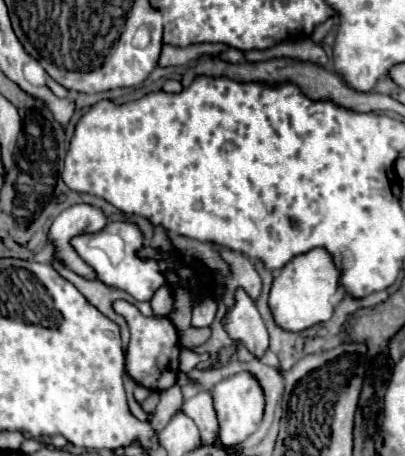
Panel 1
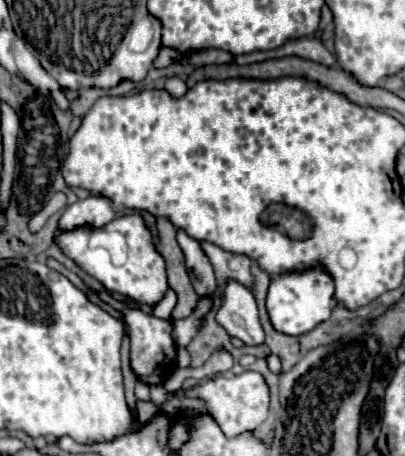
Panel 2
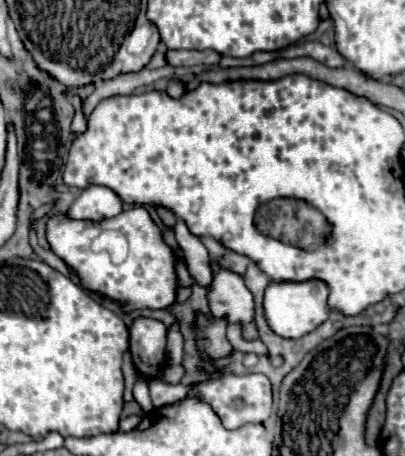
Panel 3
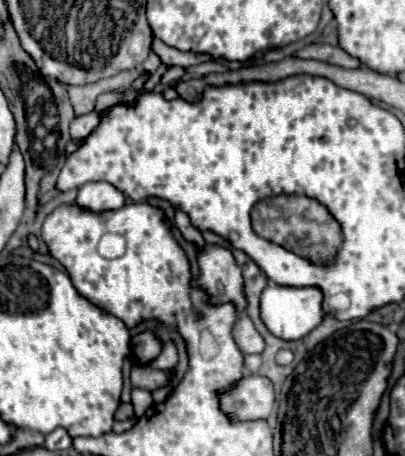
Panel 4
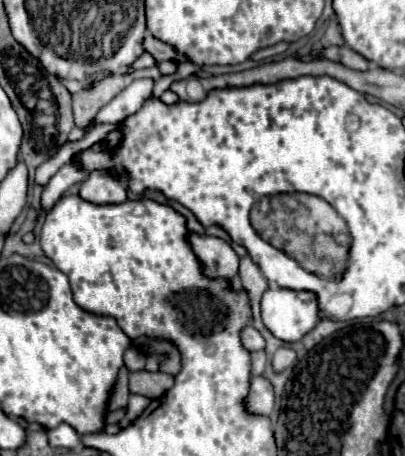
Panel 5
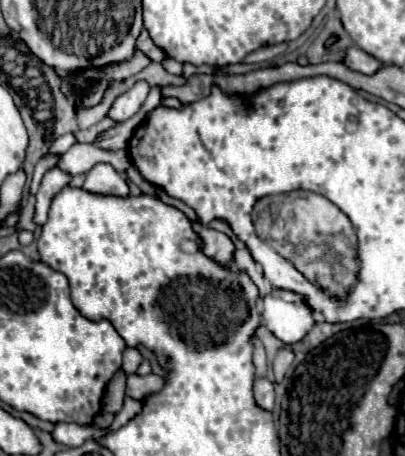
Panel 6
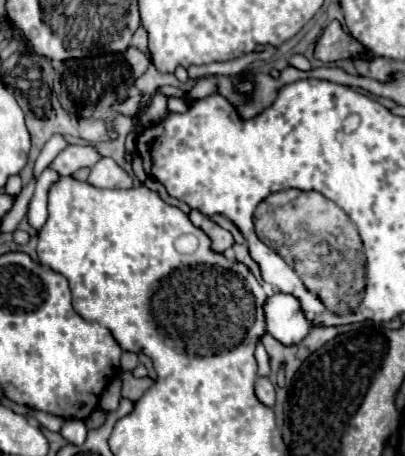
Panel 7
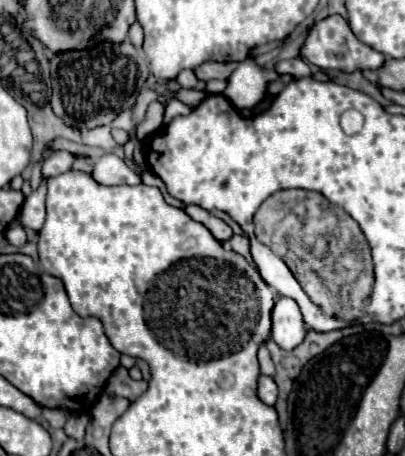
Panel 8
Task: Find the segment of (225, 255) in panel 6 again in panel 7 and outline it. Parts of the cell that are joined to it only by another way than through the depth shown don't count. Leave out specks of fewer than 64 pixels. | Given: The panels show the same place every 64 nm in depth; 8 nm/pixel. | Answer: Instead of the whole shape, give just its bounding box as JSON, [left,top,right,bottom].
[190,210,234,254]

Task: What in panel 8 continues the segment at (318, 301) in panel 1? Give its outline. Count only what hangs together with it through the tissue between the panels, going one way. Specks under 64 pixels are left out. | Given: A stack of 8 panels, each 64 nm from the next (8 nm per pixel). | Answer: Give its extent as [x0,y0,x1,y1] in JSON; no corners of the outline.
[272,296,306,350]

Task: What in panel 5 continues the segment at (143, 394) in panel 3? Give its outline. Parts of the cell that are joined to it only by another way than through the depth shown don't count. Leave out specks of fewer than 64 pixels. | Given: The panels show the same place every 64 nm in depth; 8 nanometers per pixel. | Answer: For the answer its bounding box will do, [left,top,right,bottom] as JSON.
[120,394,150,426]

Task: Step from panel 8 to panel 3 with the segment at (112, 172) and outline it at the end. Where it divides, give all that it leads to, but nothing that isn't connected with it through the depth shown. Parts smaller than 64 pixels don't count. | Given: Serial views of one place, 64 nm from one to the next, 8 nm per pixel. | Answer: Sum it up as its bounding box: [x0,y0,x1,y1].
[68,186,122,220]

